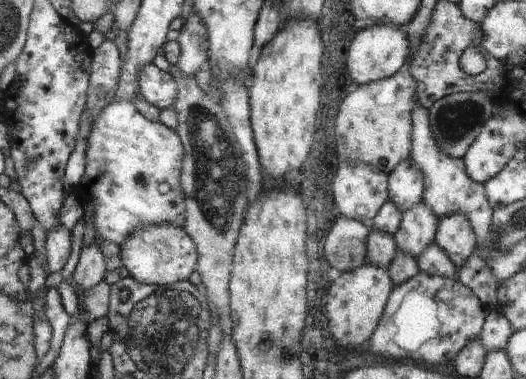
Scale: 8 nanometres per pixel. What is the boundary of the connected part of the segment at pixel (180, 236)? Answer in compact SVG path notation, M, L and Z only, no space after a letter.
M152 224L138 228L120 244L120 260L129 277L146 285L172 285L188 281L192 272L197 270L198 252L190 236L183 228L172 224Z

